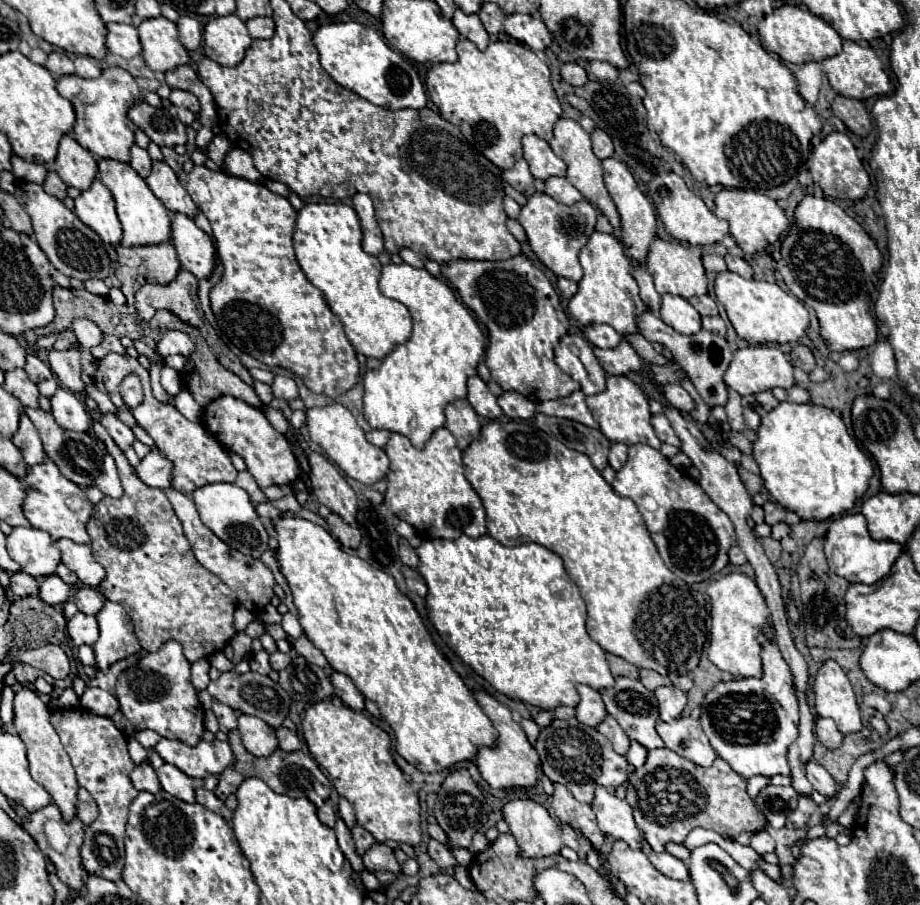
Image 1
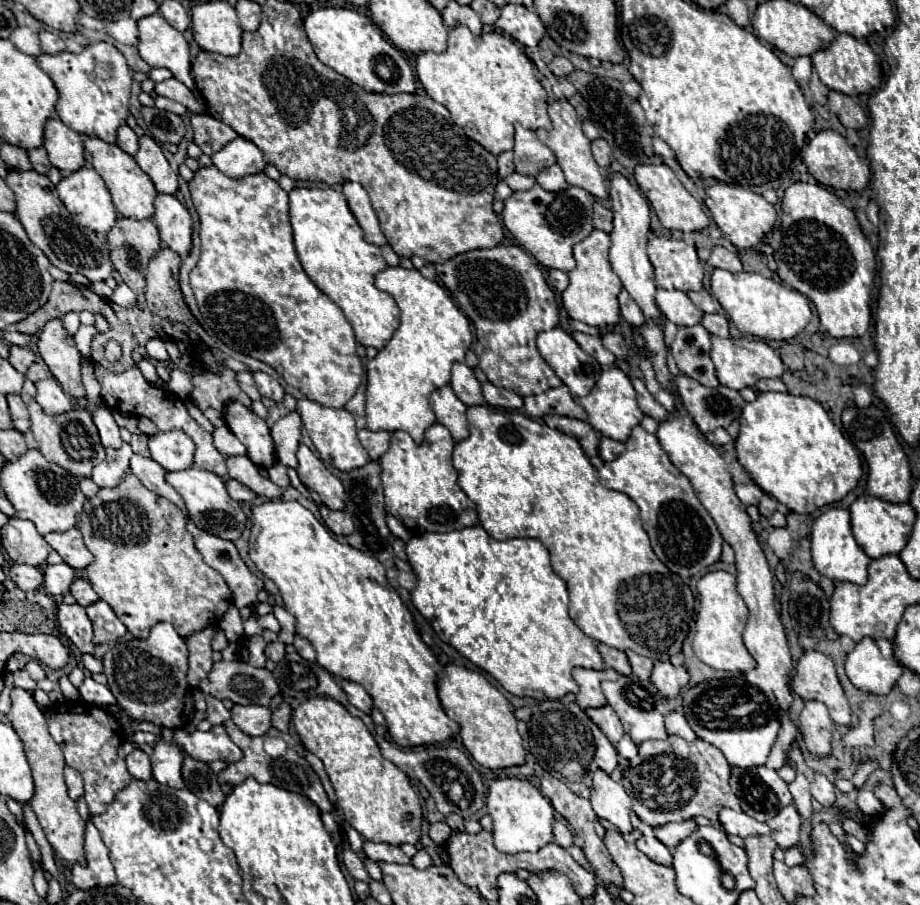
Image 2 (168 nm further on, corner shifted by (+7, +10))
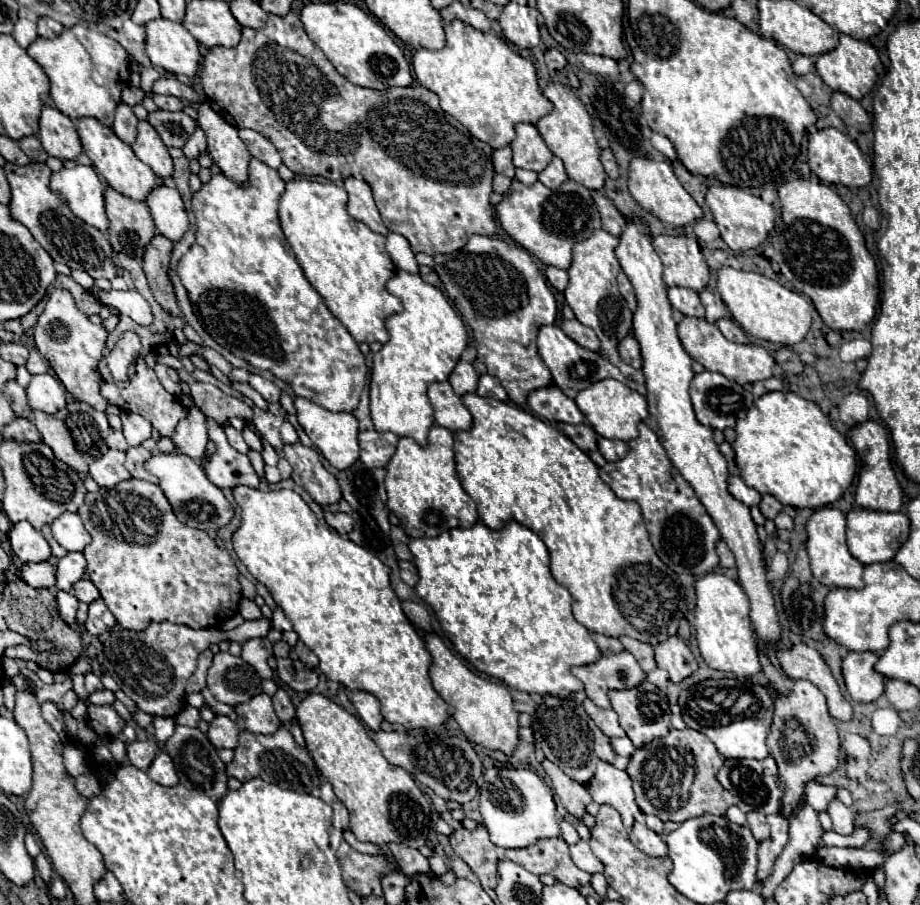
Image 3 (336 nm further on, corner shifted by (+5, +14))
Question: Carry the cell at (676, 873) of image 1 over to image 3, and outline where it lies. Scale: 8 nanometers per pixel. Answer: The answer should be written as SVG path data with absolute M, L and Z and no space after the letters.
M635 823L631 831L631 843L637 845L641 851L645 851L651 857L665 857L667 855L667 845L661 835L651 831L643 823Z

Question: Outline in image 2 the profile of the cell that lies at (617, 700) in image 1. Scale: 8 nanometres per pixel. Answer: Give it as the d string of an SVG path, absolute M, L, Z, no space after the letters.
M629 675L629 677L619 677L619 681L605 681L601 687L609 705L619 715L625 733L633 739L635 745L639 745L645 739L663 739L669 735L663 723L665 715L659 707L659 691L651 681L639 681L639 677Z

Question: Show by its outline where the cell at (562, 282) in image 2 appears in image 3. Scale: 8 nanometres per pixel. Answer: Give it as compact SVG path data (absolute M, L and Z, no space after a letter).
M547 267L545 271L549 283L557 289L557 291L563 291L567 287L567 281L569 281L569 275L565 269L557 269L557 267Z

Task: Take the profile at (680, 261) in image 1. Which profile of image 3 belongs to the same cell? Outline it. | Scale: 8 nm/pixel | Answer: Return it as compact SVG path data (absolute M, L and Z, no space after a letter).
M657 235L651 239L665 271L663 281L667 287L689 287L701 291L711 273L695 237Z

